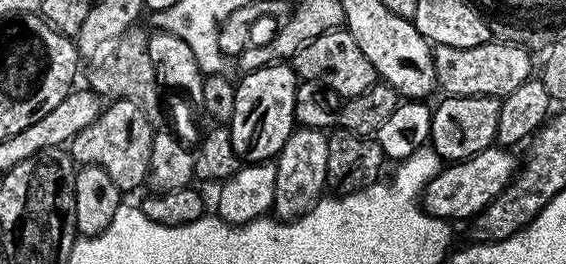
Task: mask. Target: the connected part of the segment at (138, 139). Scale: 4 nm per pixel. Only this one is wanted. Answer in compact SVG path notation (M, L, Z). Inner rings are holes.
M114 100L102 108L91 127L83 127L83 131L73 136L67 148L73 154L74 162L103 167L103 171L111 175L111 179L122 191L129 191L146 184L154 132L136 102Z

